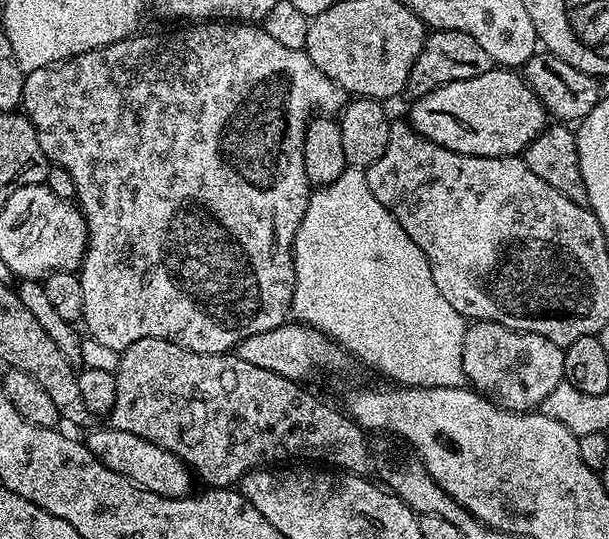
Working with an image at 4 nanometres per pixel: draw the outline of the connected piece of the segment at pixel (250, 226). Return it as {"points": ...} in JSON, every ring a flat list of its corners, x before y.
{"points":[[201,20,196,24,189,24,186,30,173,30,169,35,165,34,144,34,138,32,132,38,124,38,110,46,104,46,91,52,83,52,74,58,68,58,62,62,56,62,43,68,35,68,25,75,23,84,23,96,21,106,27,115,29,123,35,128,39,136,39,148,48,156,50,163,54,166,67,168,71,172,71,180,75,180,77,185,76,201,79,203,81,213,85,216,85,223,89,229,89,246,85,250,85,258,81,262,79,277,83,284,83,326,86,326,88,337,99,340,99,344,104,344,106,348,115,348,119,352,124,352,128,346,135,344,135,340,147,340,148,338,158,338,159,340,171,340,191,352,200,354,227,354,236,351,237,346,247,336,255,336,255,332,267,332,271,328,284,324,291,314,293,304,293,293,295,292,295,268,293,267,293,241,295,232,299,230,299,224,307,212,311,187,307,180,307,172,303,168,303,136,310,118,318,112,333,116,344,107,347,95,339,84,335,84,305,54,304,50,286,48,284,44,279,44,272,36,267,36,267,32,257,24,242,24,232,20]]}

